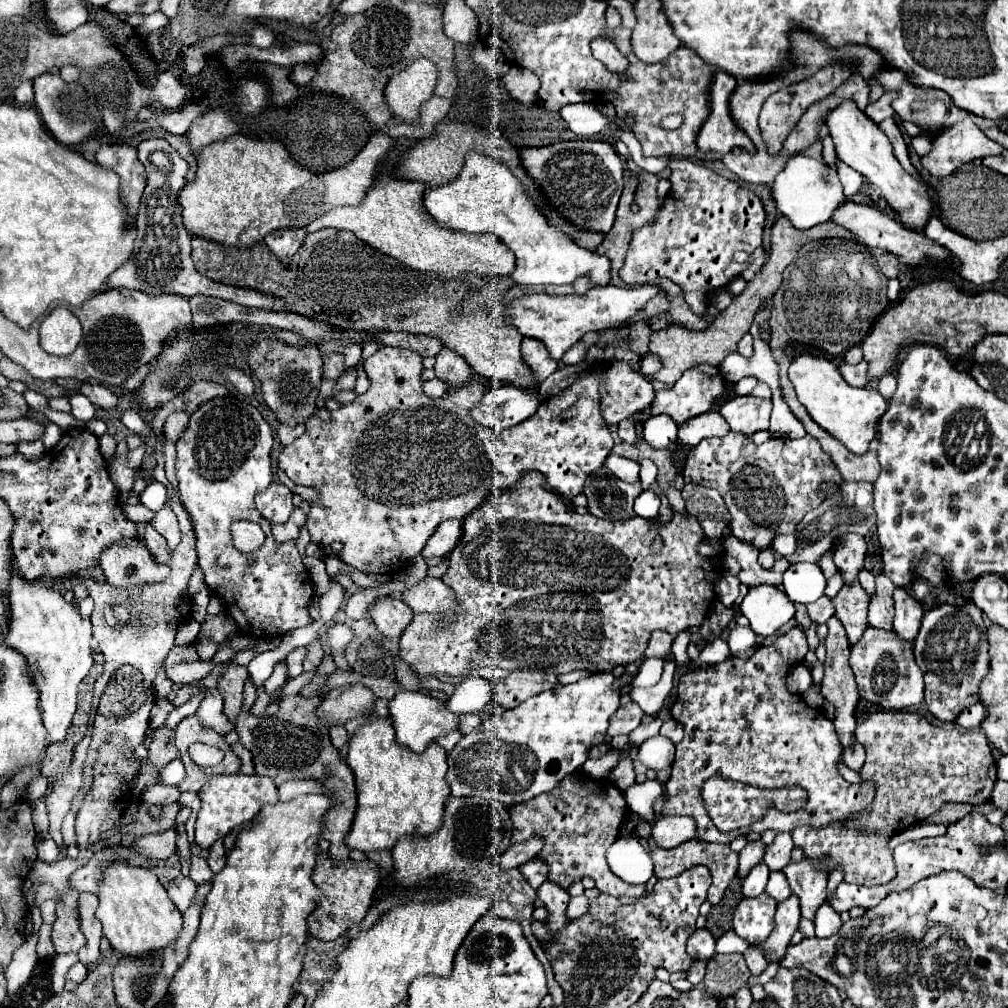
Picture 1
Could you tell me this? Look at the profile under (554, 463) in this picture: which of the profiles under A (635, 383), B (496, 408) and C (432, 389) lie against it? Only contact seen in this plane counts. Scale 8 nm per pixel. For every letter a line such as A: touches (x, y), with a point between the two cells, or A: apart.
A: touches (599, 400)
B: touches (502, 429)
C: touches (429, 395)

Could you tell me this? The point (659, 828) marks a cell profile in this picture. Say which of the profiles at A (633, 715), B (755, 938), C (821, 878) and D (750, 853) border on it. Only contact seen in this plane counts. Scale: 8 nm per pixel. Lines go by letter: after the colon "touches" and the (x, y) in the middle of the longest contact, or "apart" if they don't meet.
A: apart
B: apart
C: apart
D: apart

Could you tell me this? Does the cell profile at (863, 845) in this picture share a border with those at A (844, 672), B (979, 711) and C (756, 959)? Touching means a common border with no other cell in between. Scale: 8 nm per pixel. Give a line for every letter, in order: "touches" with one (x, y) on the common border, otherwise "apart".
A: touches (860, 744)
B: touches (967, 729)
C: apart

